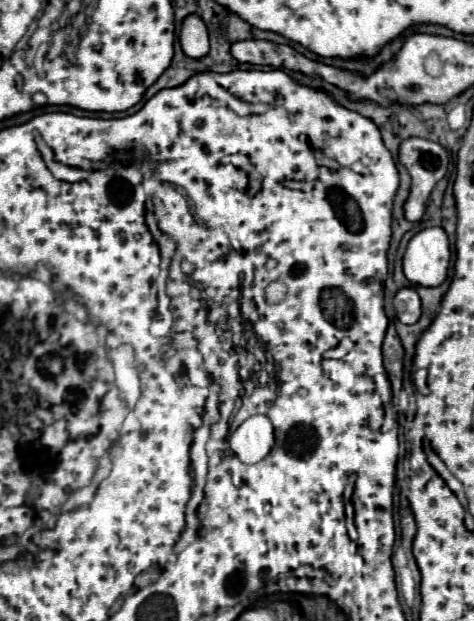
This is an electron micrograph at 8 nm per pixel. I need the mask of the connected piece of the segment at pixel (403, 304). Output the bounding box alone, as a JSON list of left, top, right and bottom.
[394,288,422,324]

